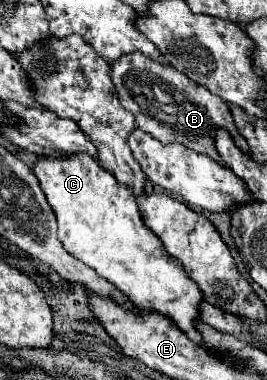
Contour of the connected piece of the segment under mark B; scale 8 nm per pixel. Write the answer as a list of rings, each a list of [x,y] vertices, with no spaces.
[[[139,51],[123,55],[123,59],[111,63],[111,67],[113,67],[111,77],[117,87],[121,105],[135,115],[137,127],[141,131],[155,137],[163,145],[169,143],[187,145],[189,149],[205,153],[207,157],[223,165],[223,159],[215,147],[215,131],[227,129],[233,135],[237,147],[249,153],[247,141],[243,141],[243,137],[237,133],[229,105],[217,95],[211,95],[211,91],[207,91],[205,87],[191,81],[187,75],[179,73],[175,67],[155,63],[153,59],[141,55]]]

